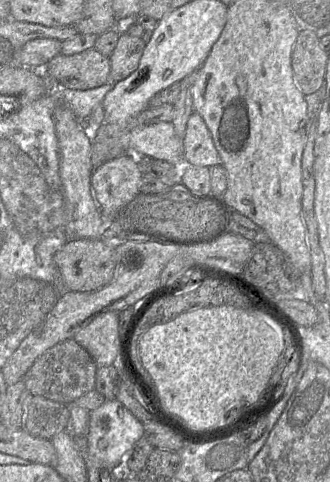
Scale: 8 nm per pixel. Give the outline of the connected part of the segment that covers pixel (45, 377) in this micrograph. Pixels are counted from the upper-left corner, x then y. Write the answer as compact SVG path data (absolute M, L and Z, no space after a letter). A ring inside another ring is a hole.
M71 338L56 344L39 356L24 375L23 381L32 395L69 405L95 389L96 366L90 354Z

